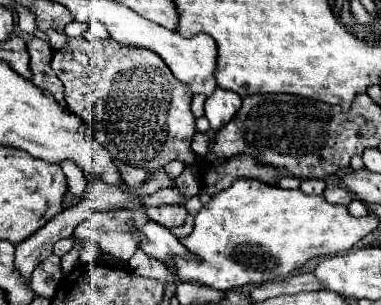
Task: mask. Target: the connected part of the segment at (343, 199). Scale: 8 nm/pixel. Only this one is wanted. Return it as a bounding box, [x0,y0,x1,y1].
[325,185,353,205]

